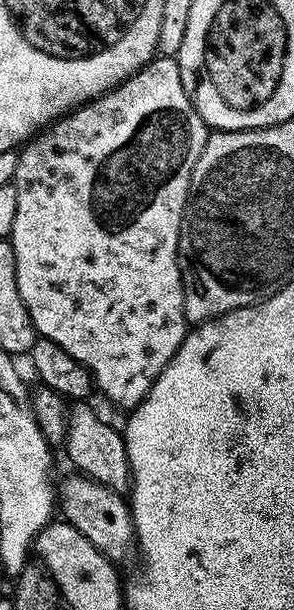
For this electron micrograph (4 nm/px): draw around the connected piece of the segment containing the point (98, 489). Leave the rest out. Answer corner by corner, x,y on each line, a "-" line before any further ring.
73,474
60,484
60,512
63,512
65,523
76,526
96,550
100,550
111,562
119,562
136,548
134,519
130,516
130,505
123,493
105,488
100,482
87,480
81,474

